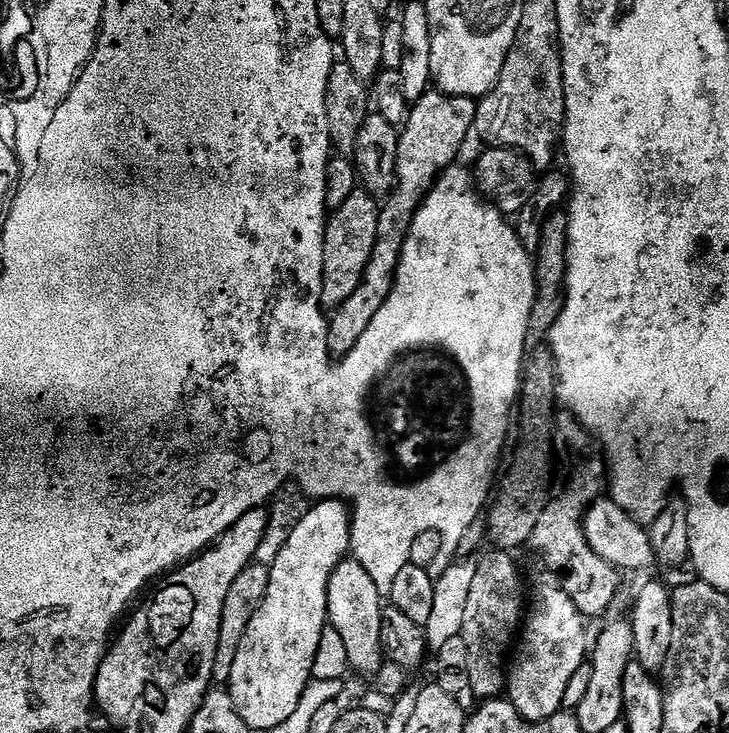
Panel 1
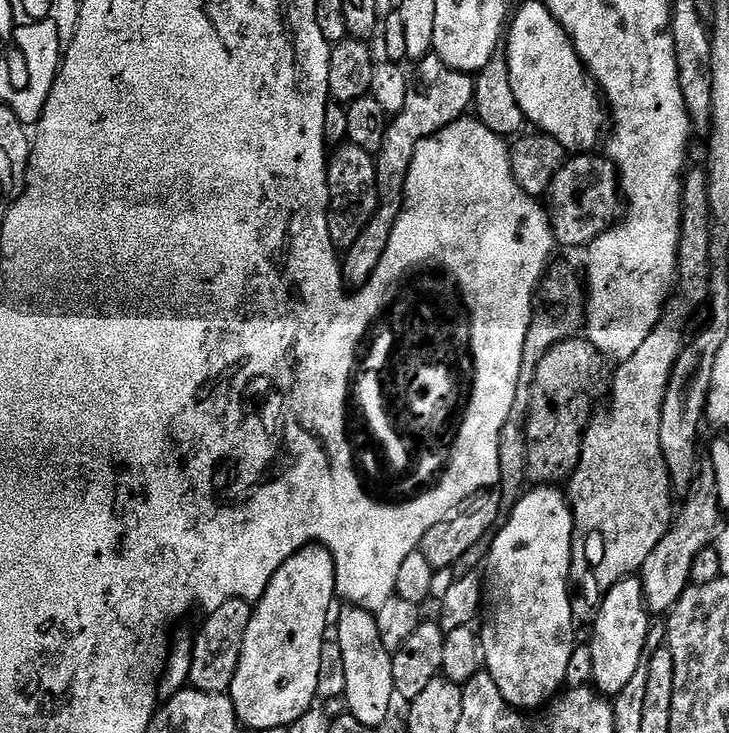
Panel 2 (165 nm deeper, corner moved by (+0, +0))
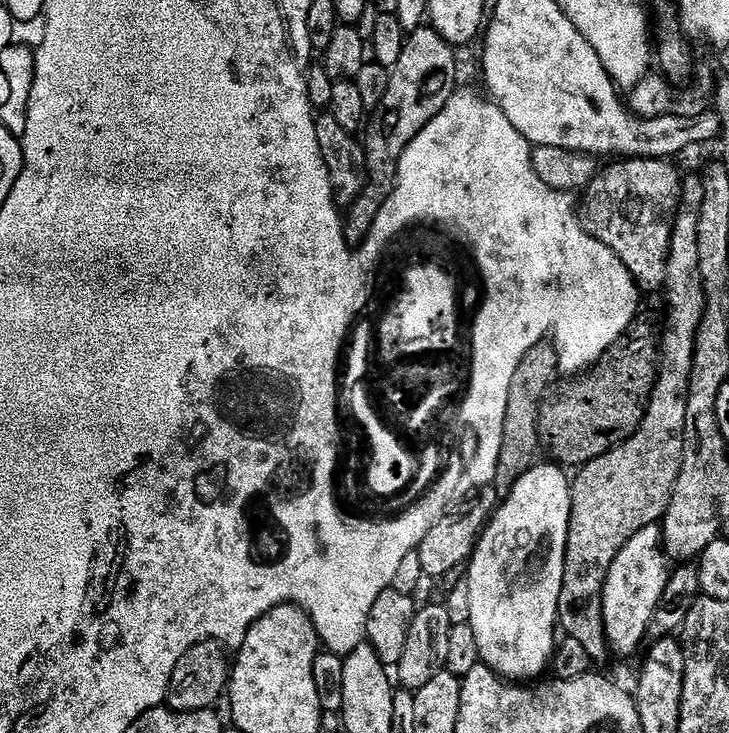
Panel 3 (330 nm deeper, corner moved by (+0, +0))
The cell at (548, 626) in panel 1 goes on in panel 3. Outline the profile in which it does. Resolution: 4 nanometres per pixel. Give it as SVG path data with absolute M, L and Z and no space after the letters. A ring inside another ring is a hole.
M537 463L528 472L522 474L511 490L503 497L504 505L491 513L490 519L476 542L476 550L466 565L466 579L470 586L470 618L469 626L474 630L474 638L478 638L478 654L487 668L493 670L509 682L532 682L543 677L549 671L552 657L556 655L558 643L558 621L560 619L560 596L564 593L564 567L566 566L566 550L570 534L570 518L572 517L572 485L570 476L559 463Z

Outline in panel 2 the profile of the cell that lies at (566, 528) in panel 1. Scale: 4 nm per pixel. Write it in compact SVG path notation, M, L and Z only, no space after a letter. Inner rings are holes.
M698 166L693 167L691 171L692 180L685 176L683 177L682 195L680 197L680 245L678 246L678 266L676 267L678 291L675 294L669 295L668 303L665 304L663 312L660 313L656 324L652 327L652 333L648 335L646 342L642 342L642 346L638 346L638 350L634 350L634 354L630 358L621 360L615 365L616 368L614 368L610 376L610 396L612 392L612 401L609 402L608 409L606 409L605 412L597 411L592 419L588 421L588 428L584 432L584 441L582 442L582 450L580 451L580 461L576 467L576 471L573 472L570 477L570 485L572 484L570 503L574 521L574 547L572 550L572 574L570 580L574 585L574 591L571 593L572 614L577 621L586 619L588 615L589 619L589 617L599 609L601 602L604 600L604 595L620 580L639 573L646 562L646 558L650 558L650 554L654 554L654 546L658 546L658 542L662 542L662 538L668 533L669 528L672 527L672 521L674 519L672 487L674 487L674 481L670 474L670 470L666 466L666 458L662 458L662 406L666 398L666 390L670 382L672 368L676 365L676 359L680 357L680 351L684 349L686 337L689 335L688 323L691 322L692 315L696 312L696 307L698 307L699 304L701 307L701 305L707 301L708 280L712 277L712 261L708 258L710 254L710 238L712 237L712 215L710 214L708 173L703 167L699 168Z

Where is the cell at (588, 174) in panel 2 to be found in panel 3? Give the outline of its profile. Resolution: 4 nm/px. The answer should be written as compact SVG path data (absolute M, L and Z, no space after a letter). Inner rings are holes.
M624 158L609 164L612 164L609 168L601 167L583 189L578 204L580 219L591 236L598 237L614 250L614 254L618 254L645 293L659 293L666 278L667 254L680 202L682 172L672 165L675 163L671 159Z

